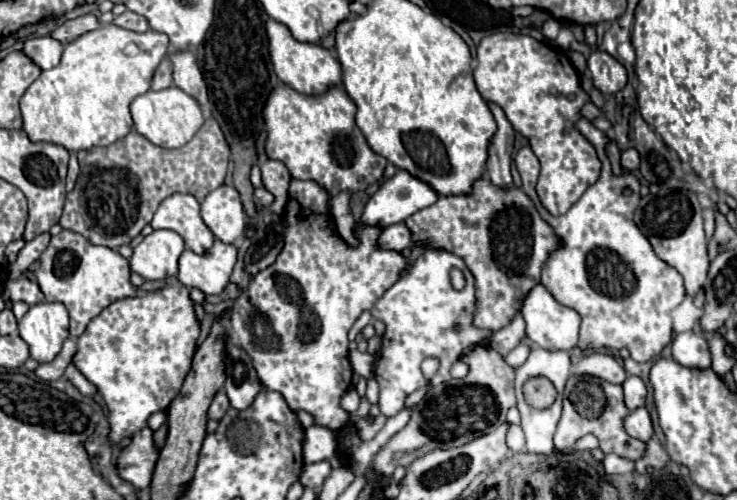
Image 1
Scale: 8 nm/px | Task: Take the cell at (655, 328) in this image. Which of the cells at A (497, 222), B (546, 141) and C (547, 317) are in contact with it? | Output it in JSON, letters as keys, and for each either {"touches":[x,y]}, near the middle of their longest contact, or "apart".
{"A":{"touches":[547,224]},"B":{"touches":[585,189]},"C":{"touches":[565,306]}}

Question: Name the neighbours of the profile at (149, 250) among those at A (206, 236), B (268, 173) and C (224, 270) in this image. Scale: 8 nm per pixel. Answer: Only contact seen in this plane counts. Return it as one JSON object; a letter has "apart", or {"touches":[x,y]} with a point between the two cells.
{"A":{"touches":[175,232]},"B":"apart","C":{"touches":[178,260]}}

